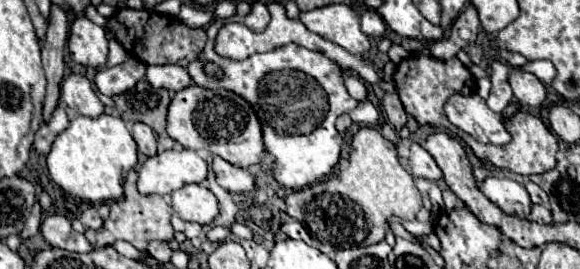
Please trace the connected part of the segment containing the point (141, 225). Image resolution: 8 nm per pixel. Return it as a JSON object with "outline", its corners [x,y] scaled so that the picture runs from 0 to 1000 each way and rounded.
{"outline":[[[226,632],[219,669],[216,669],[212,736],[202,743],[198,758],[191,758],[188,825],[171,855],[148,855],[145,874],[157,907],[167,907],[167,914],[188,914],[198,892],[219,892],[236,929],[250,937],[257,892],[284,892],[284,900],[291,900],[298,885],[302,855],[295,848],[295,788],[298,781],[281,743],[281,729],[274,729],[274,721],[260,721],[260,729],[240,721],[240,706],[236,706],[236,632]]]}

